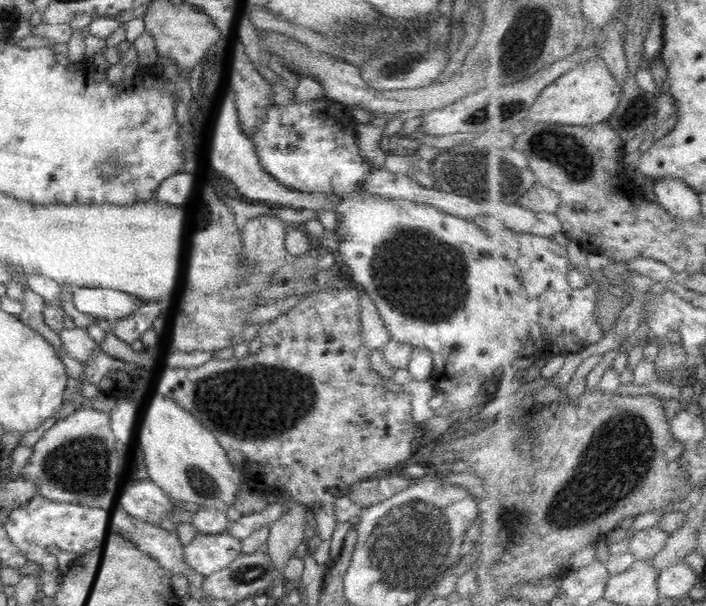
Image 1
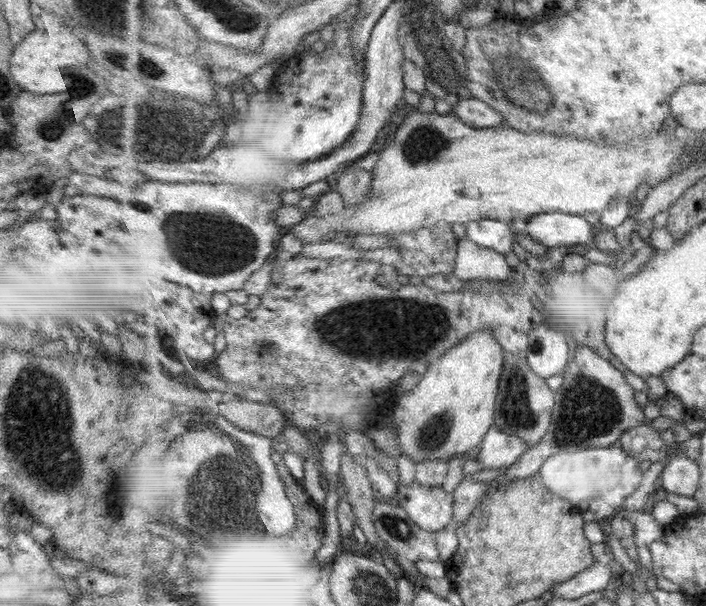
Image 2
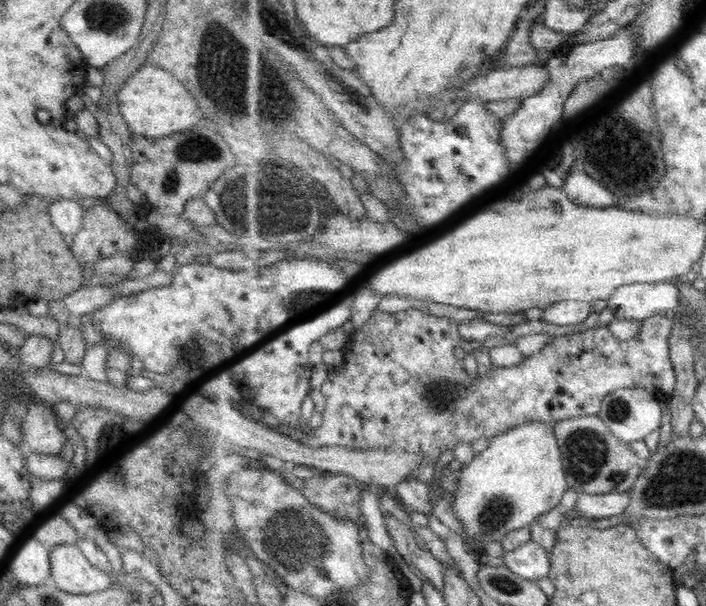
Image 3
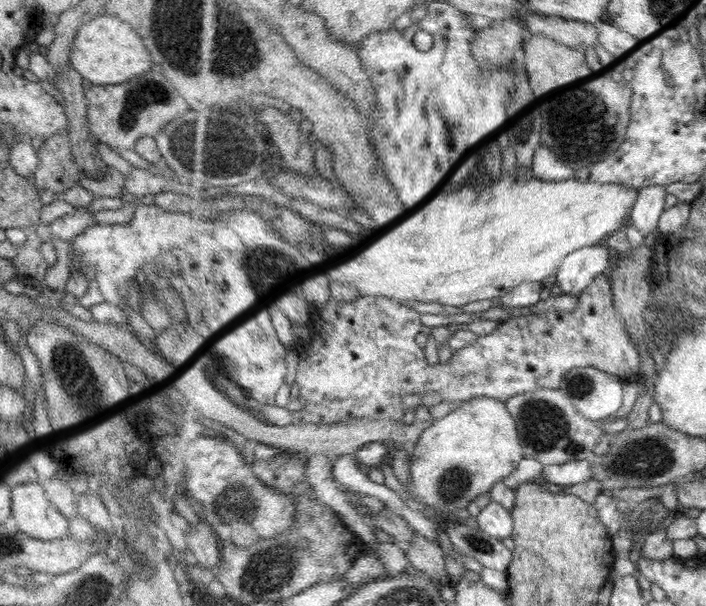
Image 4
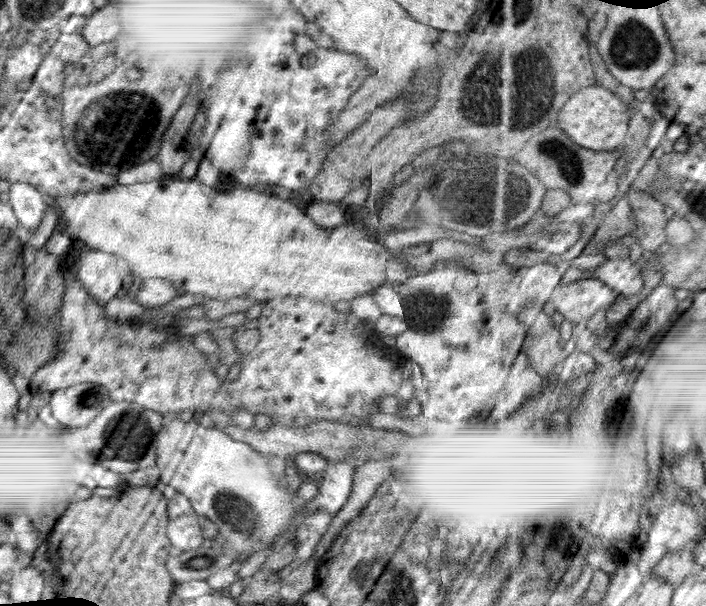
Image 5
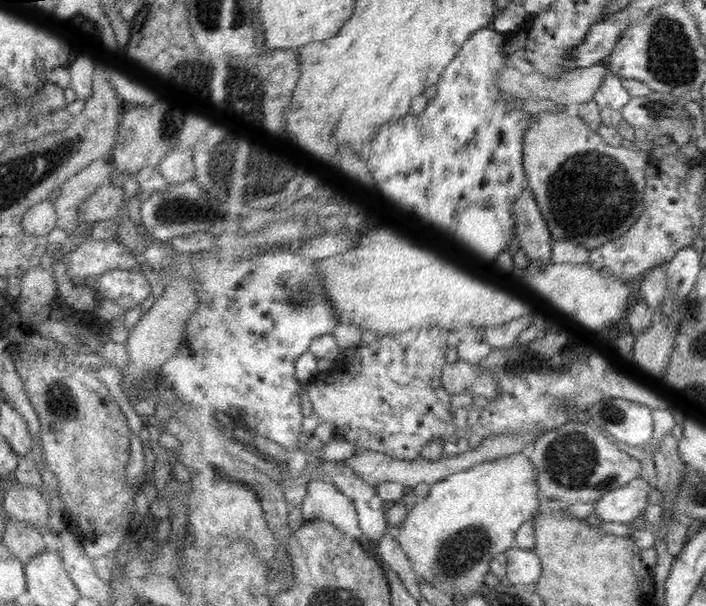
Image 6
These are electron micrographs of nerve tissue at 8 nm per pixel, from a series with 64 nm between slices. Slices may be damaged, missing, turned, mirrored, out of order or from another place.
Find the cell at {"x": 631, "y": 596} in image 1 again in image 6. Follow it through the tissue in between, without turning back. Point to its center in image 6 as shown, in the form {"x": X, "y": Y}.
{"x": 47, "y": 586}

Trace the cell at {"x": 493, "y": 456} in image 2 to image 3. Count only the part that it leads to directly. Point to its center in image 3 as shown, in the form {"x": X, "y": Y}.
{"x": 597, "y": 507}

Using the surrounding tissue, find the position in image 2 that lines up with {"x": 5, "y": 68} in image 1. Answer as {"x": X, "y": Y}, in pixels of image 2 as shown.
{"x": 632, "y": 8}

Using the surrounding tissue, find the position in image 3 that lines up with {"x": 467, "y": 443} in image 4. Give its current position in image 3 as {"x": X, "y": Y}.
{"x": 509, "y": 479}

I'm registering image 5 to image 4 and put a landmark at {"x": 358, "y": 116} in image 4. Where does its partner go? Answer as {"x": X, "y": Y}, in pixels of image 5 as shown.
{"x": 364, "y": 123}

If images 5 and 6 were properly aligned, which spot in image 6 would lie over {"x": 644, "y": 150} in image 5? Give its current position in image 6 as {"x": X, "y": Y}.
{"x": 94, "y": 104}

